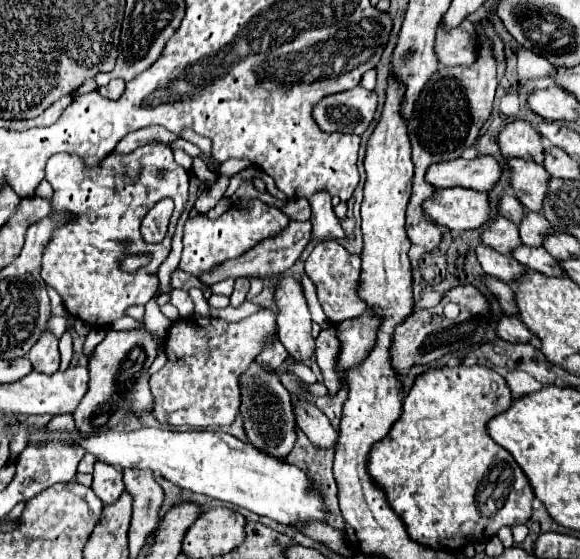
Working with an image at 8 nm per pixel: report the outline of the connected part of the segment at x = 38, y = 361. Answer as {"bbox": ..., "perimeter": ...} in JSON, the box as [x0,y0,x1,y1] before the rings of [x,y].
{"bbox":[27,332,59,374],"perimeter":[[[43,332],[43,336],[35,342],[35,346],[29,350],[27,358],[33,364],[33,370],[43,374],[53,374],[59,370],[59,348],[57,338],[49,332]]]}

